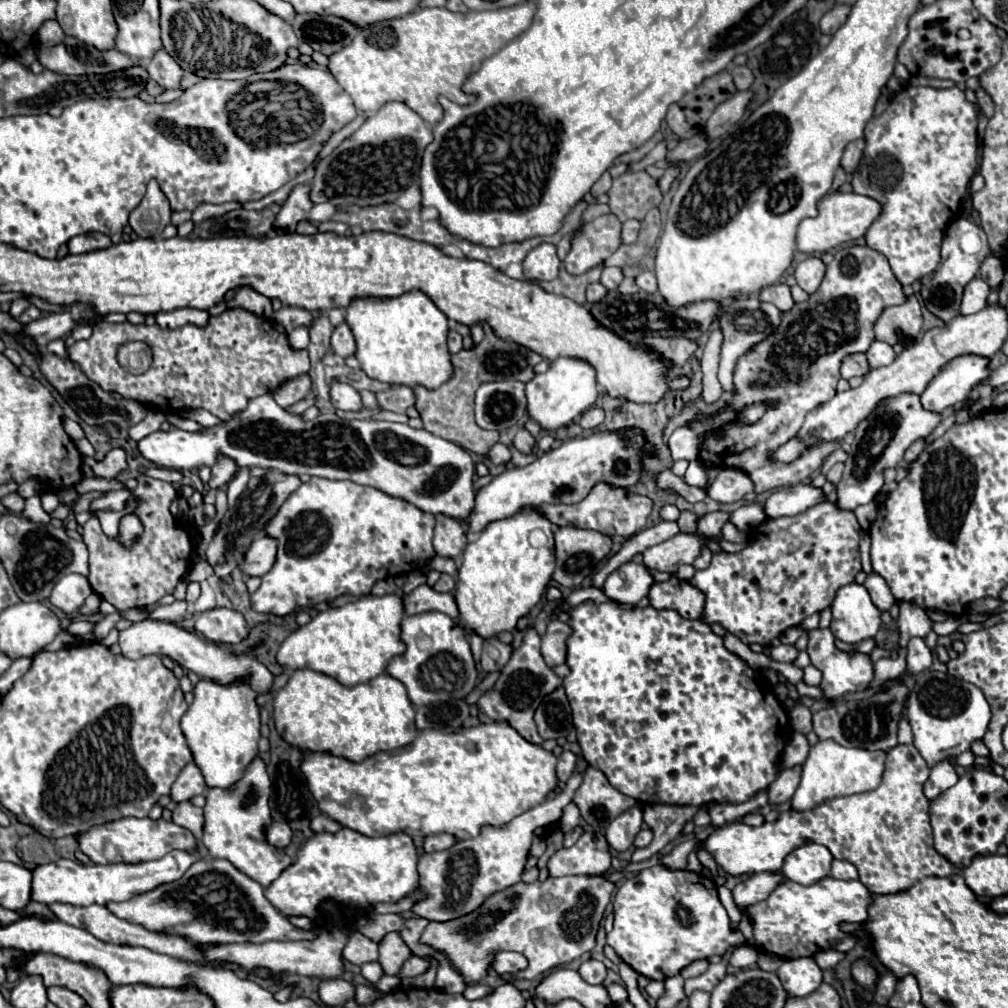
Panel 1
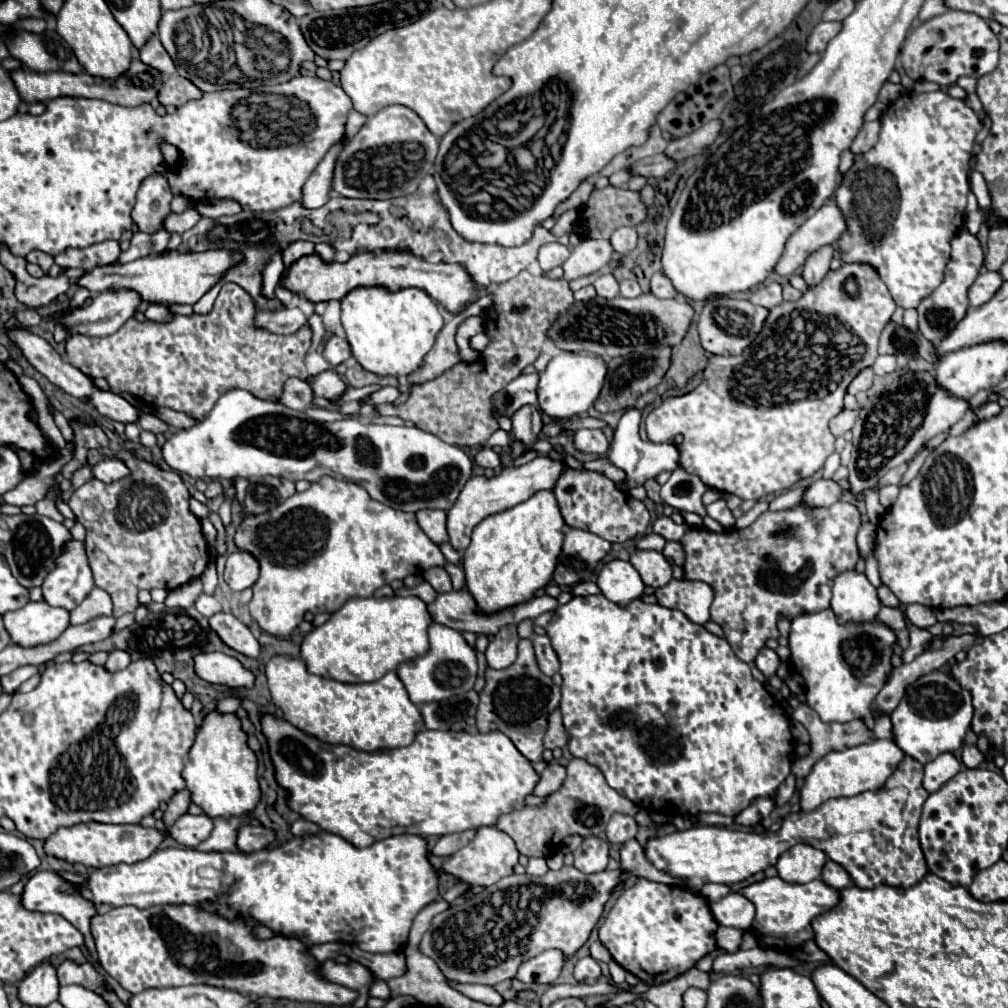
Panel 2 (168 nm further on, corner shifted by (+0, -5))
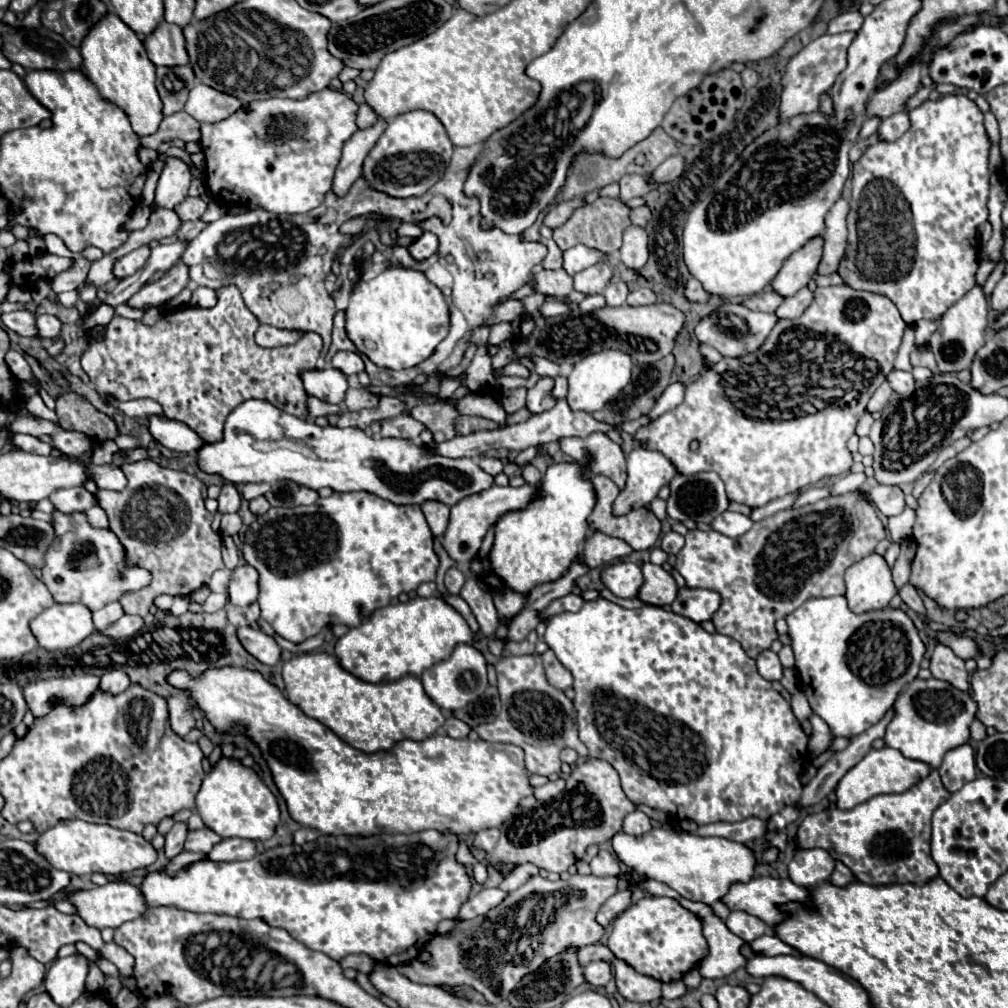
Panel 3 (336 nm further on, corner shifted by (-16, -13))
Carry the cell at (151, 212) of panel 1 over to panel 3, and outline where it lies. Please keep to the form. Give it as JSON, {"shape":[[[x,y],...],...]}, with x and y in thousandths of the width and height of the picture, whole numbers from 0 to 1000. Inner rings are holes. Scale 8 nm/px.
{"shape":[[[167,158],[165,166],[159,174],[153,201],[149,203],[151,209],[155,207],[173,207],[187,195],[190,174],[187,170],[187,164],[181,158]]]}

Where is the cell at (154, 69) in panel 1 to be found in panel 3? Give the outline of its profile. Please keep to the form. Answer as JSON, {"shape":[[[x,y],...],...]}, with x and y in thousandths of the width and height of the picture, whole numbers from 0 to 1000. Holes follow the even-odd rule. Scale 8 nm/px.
{"shape":[[[161,21],[157,29],[143,39],[143,47],[147,51],[147,59],[153,64],[177,66],[187,63],[187,53],[183,47],[181,29],[173,23]]]}

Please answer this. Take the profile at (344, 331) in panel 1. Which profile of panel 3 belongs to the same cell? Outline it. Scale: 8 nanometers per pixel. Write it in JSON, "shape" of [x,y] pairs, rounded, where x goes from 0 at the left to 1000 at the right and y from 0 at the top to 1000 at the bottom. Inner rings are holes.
{"shape":[[[335,348],[329,354],[329,362],[333,366],[337,366],[341,372],[355,372],[357,368],[361,368],[361,358],[355,350],[347,350],[347,348]]]}

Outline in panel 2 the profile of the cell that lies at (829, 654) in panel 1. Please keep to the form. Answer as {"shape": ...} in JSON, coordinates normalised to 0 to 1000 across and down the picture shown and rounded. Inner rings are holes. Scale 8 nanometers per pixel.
{"shape":[[[825,604],[798,608],[784,614],[782,644],[786,664],[798,674],[800,699],[806,701],[815,715],[841,717],[845,713],[861,713],[867,691],[885,666],[885,640],[889,638],[885,622],[873,618],[831,618]]]}

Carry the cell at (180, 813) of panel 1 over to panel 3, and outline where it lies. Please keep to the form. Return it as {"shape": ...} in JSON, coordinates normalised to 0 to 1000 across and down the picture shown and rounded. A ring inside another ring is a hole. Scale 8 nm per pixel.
{"shape":[[[202,820],[196,824],[188,824],[183,842],[185,844],[196,844],[196,846],[208,846],[212,838],[216,838],[220,834],[220,830],[216,826],[212,826],[210,822]]]}

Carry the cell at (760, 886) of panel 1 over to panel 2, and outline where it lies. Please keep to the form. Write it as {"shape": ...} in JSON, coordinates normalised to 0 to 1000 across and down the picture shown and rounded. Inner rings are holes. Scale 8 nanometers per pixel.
{"shape":[[[722,886],[720,890],[716,890],[714,894],[704,898],[706,910],[710,912],[712,918],[720,918],[720,920],[732,920],[742,924],[748,912],[748,900],[746,896],[734,888],[734,886]]]}

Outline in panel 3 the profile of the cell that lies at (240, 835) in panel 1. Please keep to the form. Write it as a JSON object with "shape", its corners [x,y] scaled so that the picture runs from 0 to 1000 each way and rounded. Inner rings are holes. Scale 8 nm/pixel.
{"shape":[[[181,844],[179,848],[175,848],[167,858],[165,858],[165,864],[167,866],[173,866],[177,860],[181,860],[181,858],[187,858],[187,856],[192,856],[192,854],[196,854],[196,852],[202,852],[204,848],[198,848],[198,846],[188,846],[188,844]]]}

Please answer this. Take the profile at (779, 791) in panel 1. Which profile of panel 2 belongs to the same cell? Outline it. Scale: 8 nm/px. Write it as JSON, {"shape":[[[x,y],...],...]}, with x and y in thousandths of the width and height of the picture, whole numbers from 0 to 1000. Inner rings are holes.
{"shape":[[[744,797],[738,805],[734,805],[730,811],[728,811],[728,816],[730,818],[736,818],[736,820],[746,820],[746,818],[752,818],[756,814],[756,809],[750,801],[750,797]]]}

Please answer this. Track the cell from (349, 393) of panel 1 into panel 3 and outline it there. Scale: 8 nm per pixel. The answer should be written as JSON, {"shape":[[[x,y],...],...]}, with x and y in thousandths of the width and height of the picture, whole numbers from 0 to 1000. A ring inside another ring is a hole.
{"shape":[[[329,364],[319,366],[319,368],[313,368],[313,366],[302,368],[300,378],[302,378],[302,386],[319,398],[335,402],[343,394],[343,386],[345,386],[343,372]]]}

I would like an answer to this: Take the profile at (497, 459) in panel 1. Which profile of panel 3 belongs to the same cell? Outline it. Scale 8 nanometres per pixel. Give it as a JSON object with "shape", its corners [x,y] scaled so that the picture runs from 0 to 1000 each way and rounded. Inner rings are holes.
{"shape":[[[478,453],[474,459],[476,459],[476,463],[478,463],[482,469],[486,469],[488,473],[496,471],[498,465],[500,465],[500,459],[498,459],[496,455],[490,455],[490,453]]]}

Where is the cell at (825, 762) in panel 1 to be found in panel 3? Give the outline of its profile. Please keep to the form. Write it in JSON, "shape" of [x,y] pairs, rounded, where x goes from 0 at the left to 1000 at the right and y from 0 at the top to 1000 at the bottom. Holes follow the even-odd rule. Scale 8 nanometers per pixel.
{"shape":[[[875,741],[875,743],[865,743],[851,759],[847,759],[829,779],[829,801],[831,803],[845,803],[869,789],[877,787],[895,787],[901,781],[905,781],[909,775],[917,773],[925,763],[907,753],[899,753],[893,745],[885,741]]]}

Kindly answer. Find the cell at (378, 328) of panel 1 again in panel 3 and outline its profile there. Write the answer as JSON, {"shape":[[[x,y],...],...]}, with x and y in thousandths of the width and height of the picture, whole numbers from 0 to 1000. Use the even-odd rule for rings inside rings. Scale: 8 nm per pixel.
{"shape":[[[385,267],[365,281],[355,279],[343,307],[347,338],[371,362],[381,366],[407,366],[423,358],[446,328],[446,307],[438,289],[419,269]]]}

